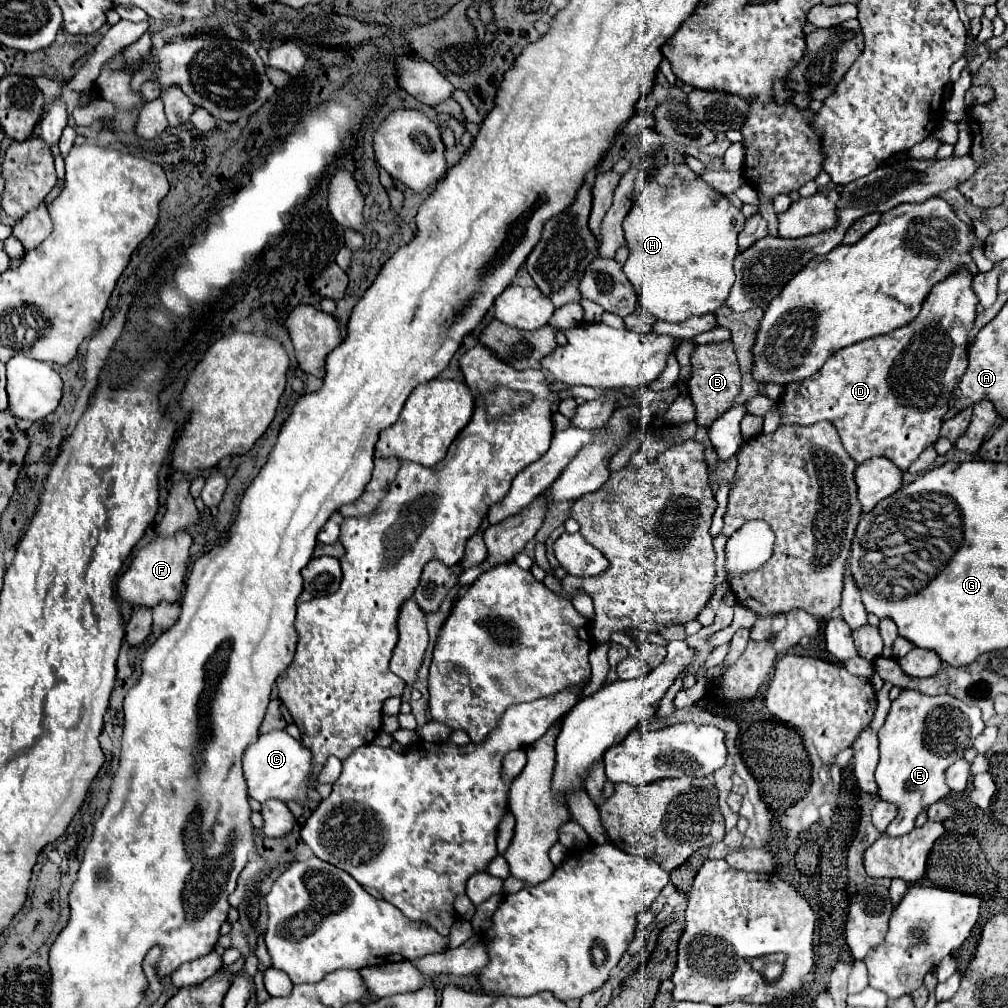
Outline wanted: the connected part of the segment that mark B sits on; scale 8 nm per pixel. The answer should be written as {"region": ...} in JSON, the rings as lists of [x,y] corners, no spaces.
{"region":[[[732,341],[696,345],[692,357],[692,377],[688,379],[688,391],[696,405],[696,423],[708,427],[734,403],[734,397],[740,393],[740,371],[738,361],[732,349]]]}

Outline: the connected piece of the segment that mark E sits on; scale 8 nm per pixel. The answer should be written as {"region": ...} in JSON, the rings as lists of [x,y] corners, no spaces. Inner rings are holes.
{"region":[[[904,689],[900,693],[900,697],[896,701],[892,701],[892,707],[886,715],[886,721],[884,721],[882,729],[878,731],[880,761],[878,761],[878,767],[876,767],[876,773],[874,773],[876,775],[876,785],[878,785],[878,797],[882,801],[888,801],[888,803],[896,805],[896,809],[898,809],[898,815],[888,825],[886,835],[898,837],[898,835],[910,833],[914,829],[916,817],[922,811],[926,811],[932,803],[942,801],[952,793],[952,789],[946,785],[946,769],[956,759],[964,757],[964,751],[968,747],[972,747],[974,739],[982,733],[982,729],[984,729],[984,721],[980,717],[980,709],[962,703],[952,695],[928,697],[928,695],[922,695],[918,691]]]}

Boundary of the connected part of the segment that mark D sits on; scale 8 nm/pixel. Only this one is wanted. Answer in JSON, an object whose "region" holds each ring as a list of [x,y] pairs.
{"region":[[[956,271],[948,279],[936,283],[924,301],[920,315],[908,323],[908,327],[898,327],[892,335],[878,335],[876,339],[844,347],[824,363],[822,371],[816,371],[812,377],[792,383],[790,387],[786,385],[786,391],[778,401],[784,423],[814,425],[822,419],[830,421],[838,429],[844,449],[857,464],[872,455],[884,455],[902,471],[908,471],[918,455],[940,435],[942,417],[946,415],[954,389],[966,371],[966,339],[974,327],[976,305],[978,299],[972,291],[972,275]]]}

